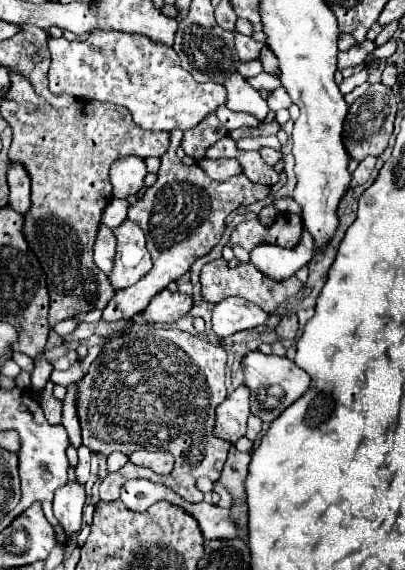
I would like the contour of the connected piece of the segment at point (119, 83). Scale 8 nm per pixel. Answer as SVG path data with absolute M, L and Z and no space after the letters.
M93 30L93 34L79 42L69 42L67 38L53 38L49 36L49 52L51 52L51 66L49 66L49 88L53 94L71 94L75 98L87 100L105 100L117 106L125 106L135 122L151 132L159 130L189 130L197 126L209 112L217 110L217 106L225 104L225 88L221 84L199 84L193 76L181 68L177 54L171 48L153 44L145 40L141 34L131 32L113 32L113 30Z

